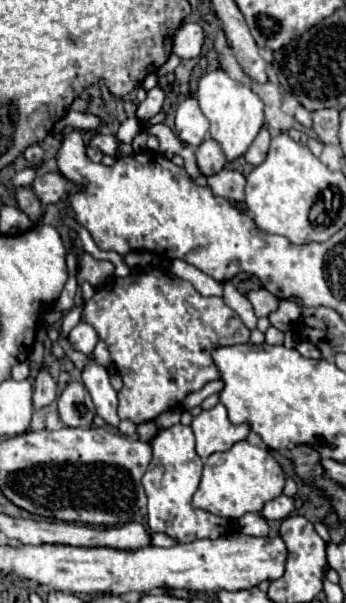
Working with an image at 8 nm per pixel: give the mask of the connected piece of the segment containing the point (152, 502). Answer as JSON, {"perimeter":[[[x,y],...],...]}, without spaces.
{"perimeter":[[[181,423],[161,429],[157,437],[151,441],[153,459],[149,463],[147,473],[143,475],[143,487],[147,493],[147,527],[151,533],[165,533],[179,543],[191,543],[195,539],[217,539],[233,531],[233,523],[229,519],[211,515],[209,511],[195,509],[191,505],[191,497],[199,487],[203,461],[195,453],[195,439],[191,427]]]}

